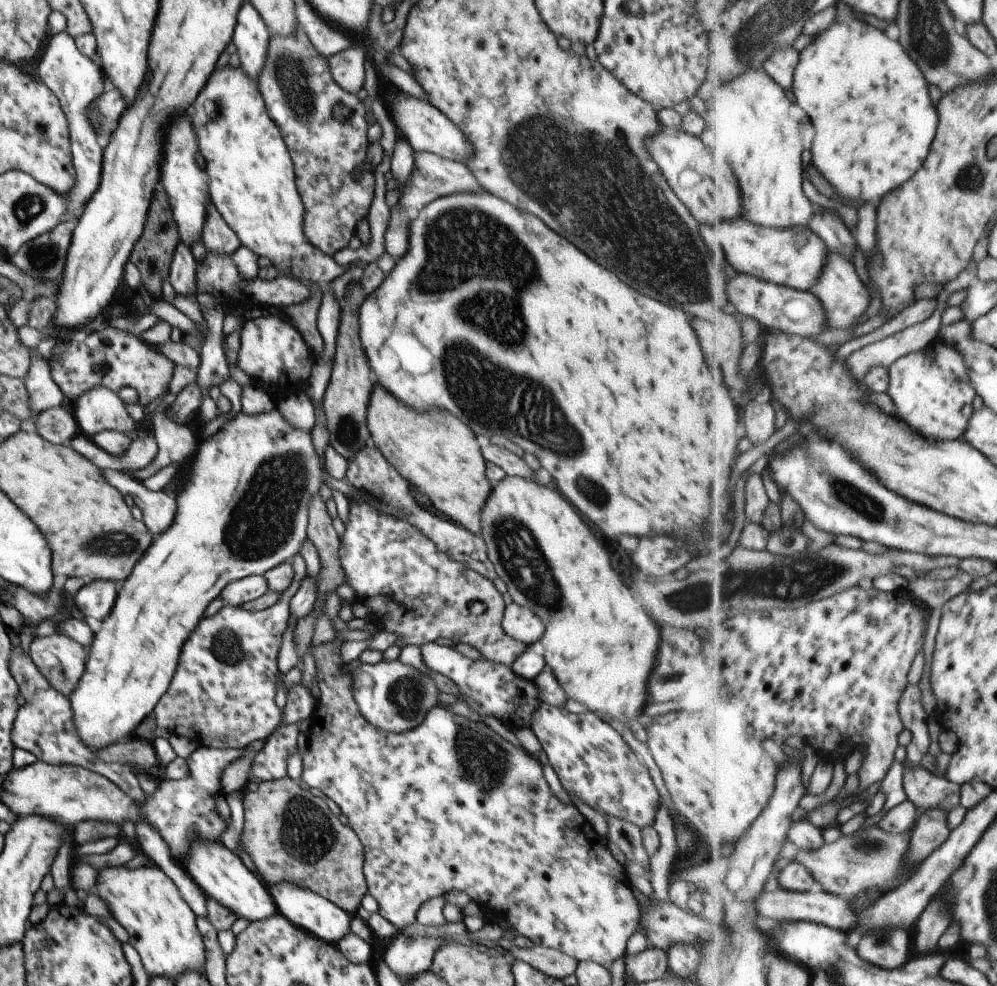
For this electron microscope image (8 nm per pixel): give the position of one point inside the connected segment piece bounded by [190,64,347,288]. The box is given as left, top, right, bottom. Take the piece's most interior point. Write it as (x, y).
(251, 176)

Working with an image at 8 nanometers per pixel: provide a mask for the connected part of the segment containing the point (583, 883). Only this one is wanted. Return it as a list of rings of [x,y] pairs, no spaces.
[[[334,640],[331,644],[321,645],[315,649],[313,653],[316,658],[316,667],[318,672],[318,686],[320,687],[320,698],[317,699],[319,706],[328,706],[328,716],[316,716],[316,720],[314,722],[310,722],[309,730],[306,731],[310,735],[310,742],[308,744],[308,749],[304,752],[304,755],[301,756],[301,760],[303,761],[303,770],[301,775],[301,783],[305,784],[305,786],[316,788],[316,790],[320,790],[320,792],[324,793],[326,797],[332,799],[340,808],[341,814],[348,818],[348,827],[354,830],[354,833],[358,836],[360,843],[363,845],[365,860],[363,863],[363,874],[366,880],[367,885],[367,893],[372,895],[376,902],[378,903],[378,913],[385,920],[388,920],[400,933],[400,930],[405,927],[411,926],[414,922],[417,921],[417,913],[419,909],[431,899],[435,897],[447,897],[448,893],[451,890],[461,890],[465,892],[471,900],[474,900],[480,904],[483,908],[485,915],[487,913],[490,916],[494,916],[495,919],[499,921],[506,920],[510,923],[512,928],[515,931],[518,931],[520,935],[528,938],[533,945],[539,945],[545,948],[554,948],[554,950],[559,950],[563,954],[574,958],[577,962],[579,961],[594,961],[600,965],[614,964],[617,959],[620,959],[622,956],[625,956],[625,949],[627,946],[627,941],[630,939],[630,936],[636,931],[636,928],[639,927],[639,906],[636,898],[632,896],[632,888],[630,886],[630,882],[627,880],[628,873],[626,872],[626,868],[620,865],[608,852],[607,852],[607,840],[602,836],[599,836],[593,828],[591,828],[590,824],[586,820],[586,818],[579,812],[579,810],[572,805],[563,804],[548,787],[547,781],[543,776],[543,768],[540,762],[536,760],[534,757],[530,757],[522,748],[516,749],[512,744],[508,743],[506,740],[501,738],[492,728],[489,728],[484,722],[472,720],[468,720],[468,718],[462,718],[462,716],[458,716],[458,714],[453,714],[446,710],[441,704],[434,706],[424,718],[424,721],[416,726],[413,730],[402,732],[401,734],[393,734],[393,733],[384,733],[383,731],[378,731],[376,728],[373,728],[361,715],[358,711],[357,705],[355,704],[355,699],[353,698],[353,691],[351,690],[351,677],[349,673],[345,673],[342,671],[341,667],[344,663],[340,660],[337,650],[342,645],[340,640]]]

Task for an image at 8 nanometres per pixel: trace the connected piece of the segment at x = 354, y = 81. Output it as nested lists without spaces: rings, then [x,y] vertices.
[[[352,46],[327,59],[332,79],[345,92],[356,95],[365,84],[364,60],[366,52],[362,46]]]

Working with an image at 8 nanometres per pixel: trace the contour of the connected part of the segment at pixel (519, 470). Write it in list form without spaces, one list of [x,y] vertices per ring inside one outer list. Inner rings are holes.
[[[478,436],[477,442],[485,461],[492,462],[502,468],[506,475],[523,477],[524,479],[533,478],[534,471],[529,468],[523,458],[519,458],[509,449],[493,444],[490,438],[486,436]]]

